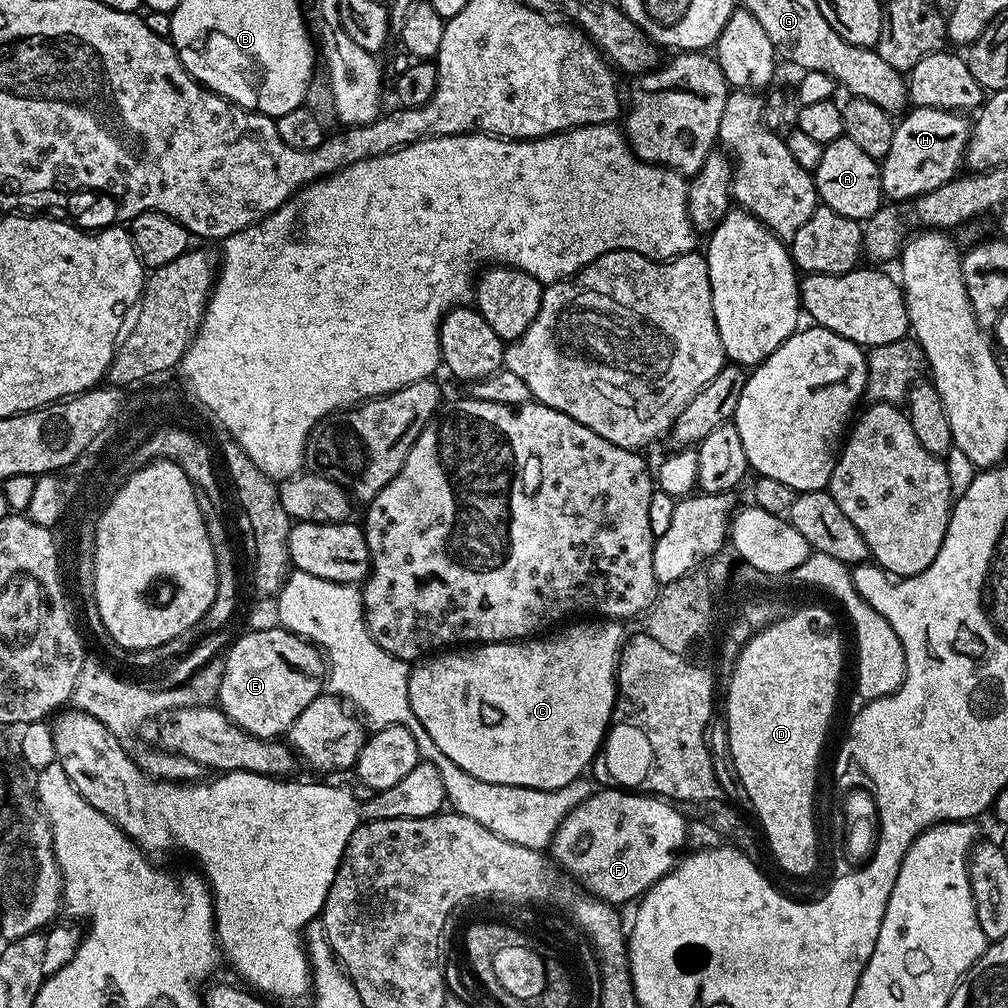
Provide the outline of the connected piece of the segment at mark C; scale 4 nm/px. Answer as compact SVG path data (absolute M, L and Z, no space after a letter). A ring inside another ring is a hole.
M588 618L585 621L585 624L569 623L567 625L569 628L557 636L544 634L539 638L509 640L503 644L460 646L455 650L440 650L421 659L408 673L408 697L418 722L426 726L426 734L430 734L434 746L438 746L438 750L442 750L442 754L446 754L450 762L462 766L466 774L482 778L482 782L494 782L502 786L526 786L534 790L558 790L570 782L581 779L585 775L588 763L595 756L597 759L606 739L608 725L612 723L612 710L616 707L616 666L620 658L622 641L626 636L626 632L620 629L623 627L617 621L607 618Z

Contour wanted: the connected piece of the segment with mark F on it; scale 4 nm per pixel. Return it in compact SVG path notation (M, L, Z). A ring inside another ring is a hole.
M608 786L605 792L593 791L552 835L551 859L558 868L560 863L561 870L569 872L585 893L613 906L635 901L678 863L676 851L684 844L686 816L676 808L667 799L636 790Z

